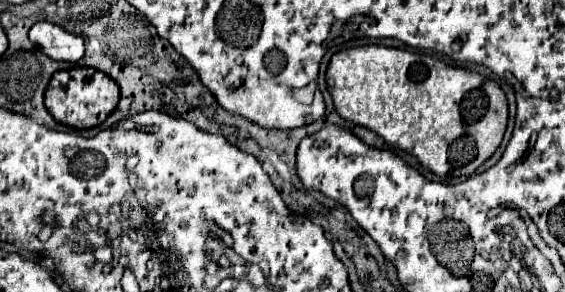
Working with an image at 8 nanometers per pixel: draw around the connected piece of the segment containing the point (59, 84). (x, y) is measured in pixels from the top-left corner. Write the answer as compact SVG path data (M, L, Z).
M72 67L66 71L56 71L56 75L52 75L50 79L44 97L50 115L58 123L70 125L74 129L90 129L100 125L116 109L118 101L120 101L118 83L110 79L106 73L92 67Z

